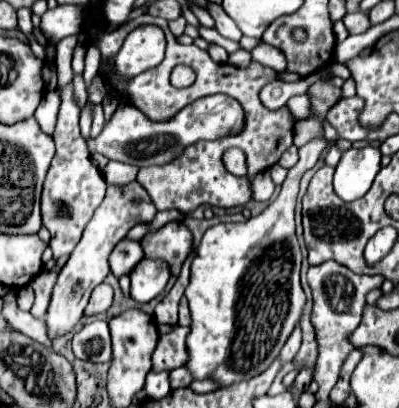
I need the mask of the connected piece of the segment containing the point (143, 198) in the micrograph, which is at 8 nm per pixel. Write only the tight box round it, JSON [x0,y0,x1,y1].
[45,180,157,340]

